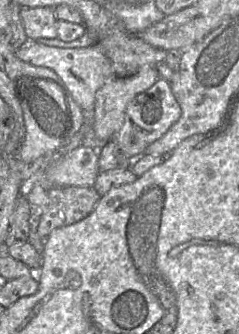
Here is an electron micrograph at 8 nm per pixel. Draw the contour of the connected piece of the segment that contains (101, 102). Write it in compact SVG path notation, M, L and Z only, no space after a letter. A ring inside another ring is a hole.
M144 65L132 76L110 78L96 92L94 109L88 114L98 143L114 140L123 126L129 102L153 86L159 77L155 66Z

